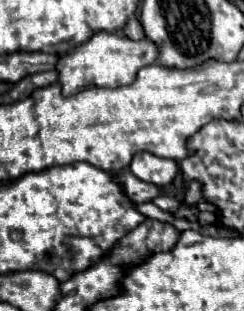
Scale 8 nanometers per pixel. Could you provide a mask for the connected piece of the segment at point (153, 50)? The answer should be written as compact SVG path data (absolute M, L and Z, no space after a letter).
M97 32L87 44L81 44L79 48L63 54L63 60L59 60L59 84L63 86L65 96L73 96L85 88L117 88L127 86L137 78L137 72L143 66L153 64L159 58L159 46L151 42L149 38L143 40L129 40L123 34L109 34L109 32Z

